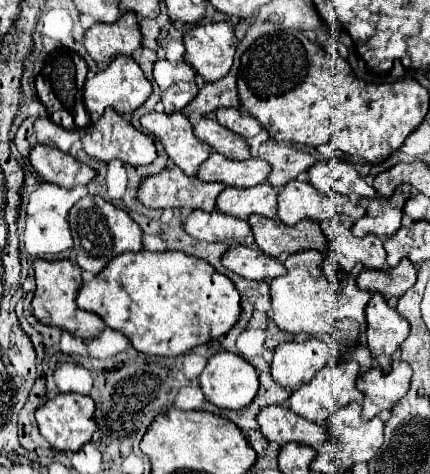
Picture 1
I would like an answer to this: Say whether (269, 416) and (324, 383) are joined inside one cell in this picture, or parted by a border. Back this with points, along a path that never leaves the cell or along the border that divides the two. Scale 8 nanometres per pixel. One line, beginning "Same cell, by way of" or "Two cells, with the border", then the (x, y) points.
Two cells, with the border (287, 404), (296, 415), (301, 415), (304, 419), (314, 423), (324, 424)

